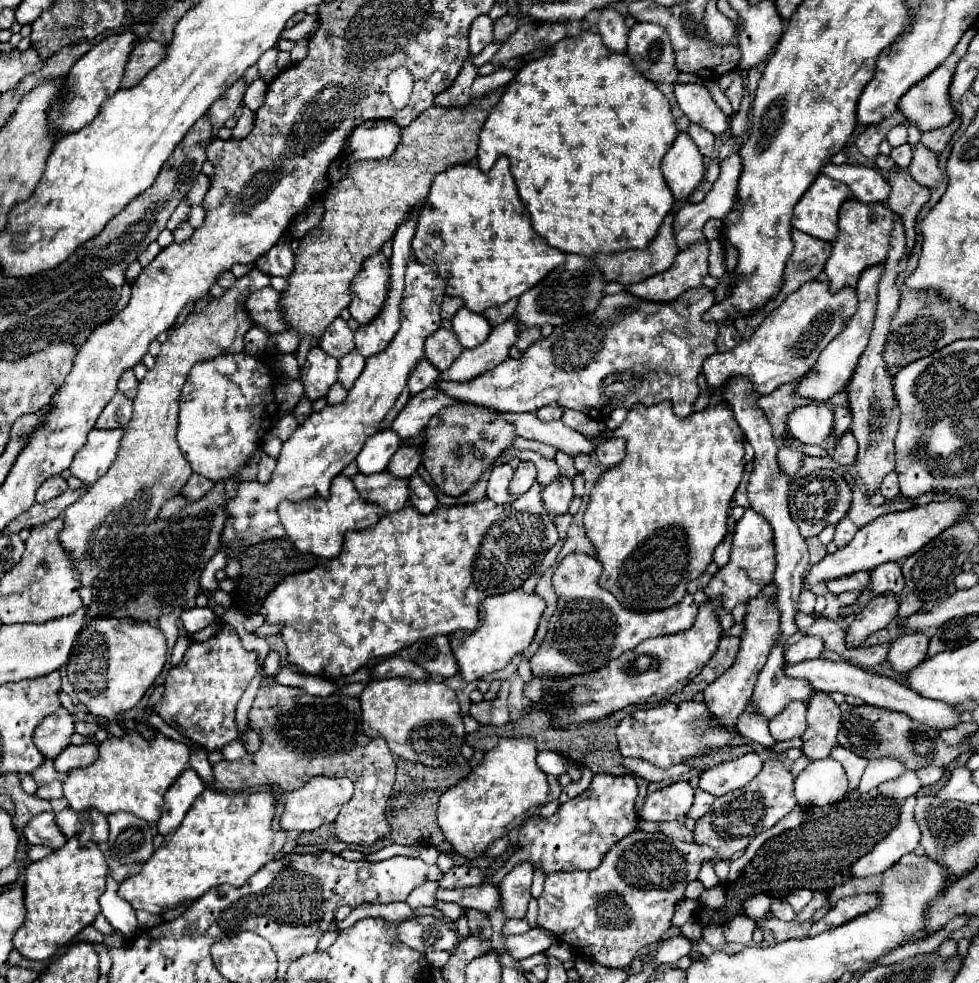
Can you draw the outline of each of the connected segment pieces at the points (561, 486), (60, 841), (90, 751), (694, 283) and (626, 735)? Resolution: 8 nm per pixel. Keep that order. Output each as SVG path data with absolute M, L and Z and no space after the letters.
M562 476L560 480L542 488L542 502L544 502L546 510L554 516L556 514L566 514L572 498L574 498L572 482L566 476Z
M42 812L42 814L34 816L24 828L24 838L30 844L44 844L44 846L50 846L54 850L58 850L66 844L64 834L56 826L54 812Z
M84 742L80 746L66 746L60 756L54 760L54 766L58 772L70 772L74 768L84 768L90 766L98 758L98 744L94 742Z
M696 242L688 250L678 252L674 264L644 282L628 286L628 292L644 300L672 302L690 288L698 288L708 274L708 242Z
M666 702L654 708L642 708L630 712L616 728L618 750L622 756L632 756L640 760L648 760L654 766L668 768L674 764L682 764L686 758L692 758L700 752L728 746L728 742L736 736L736 730L712 728L712 718L704 706L704 702Z

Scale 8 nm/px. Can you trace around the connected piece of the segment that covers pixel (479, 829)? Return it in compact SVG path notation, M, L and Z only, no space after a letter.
M502 738L484 754L472 774L440 796L438 826L444 840L464 858L480 858L496 840L522 824L532 810L538 810L548 796L546 774L536 764L536 744L532 738Z

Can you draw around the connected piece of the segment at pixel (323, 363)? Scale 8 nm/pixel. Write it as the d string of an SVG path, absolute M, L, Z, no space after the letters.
M318 346L308 352L306 364L302 368L300 380L304 384L304 394L314 402L318 398L326 398L330 386L338 380L338 360L324 354Z

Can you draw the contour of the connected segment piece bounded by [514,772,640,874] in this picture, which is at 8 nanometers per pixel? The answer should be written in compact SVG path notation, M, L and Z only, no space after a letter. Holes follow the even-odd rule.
M606 772L594 774L590 786L580 796L564 802L554 816L530 818L526 824L522 824L518 830L520 852L514 854L514 866L520 862L530 862L534 870L542 870L544 874L598 868L604 852L608 852L612 844L640 830L636 796L638 792L634 776L612 776ZM606 782L614 782L614 798Z

